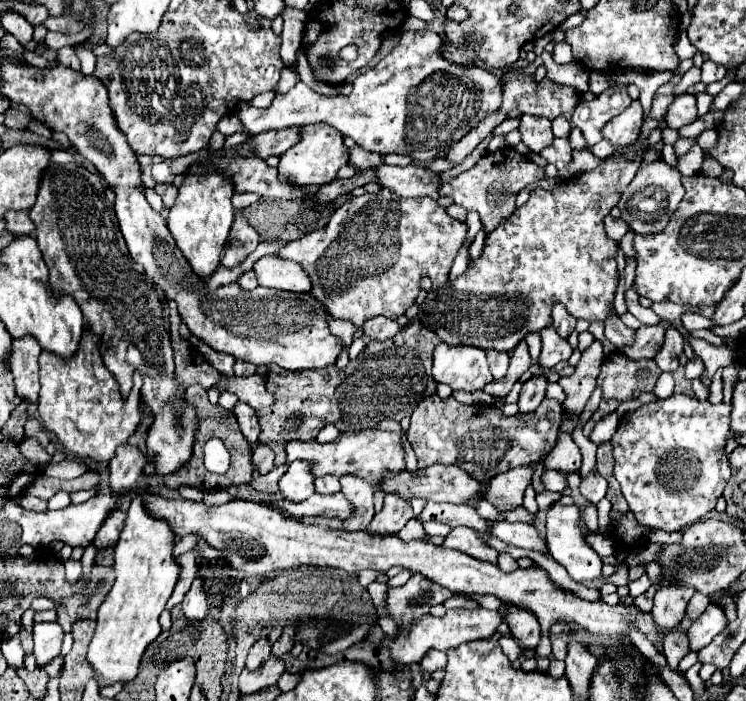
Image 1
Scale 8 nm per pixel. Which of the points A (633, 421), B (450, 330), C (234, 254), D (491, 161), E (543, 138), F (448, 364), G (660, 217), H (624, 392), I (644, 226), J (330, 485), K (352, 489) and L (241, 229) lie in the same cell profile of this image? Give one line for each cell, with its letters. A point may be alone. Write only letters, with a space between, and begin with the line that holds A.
A
B
C L
D
E
F
G I
H
J
K

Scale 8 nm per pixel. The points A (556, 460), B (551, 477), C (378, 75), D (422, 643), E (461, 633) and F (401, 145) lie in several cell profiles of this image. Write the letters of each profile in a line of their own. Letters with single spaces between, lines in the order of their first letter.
A
B
C F
D E

